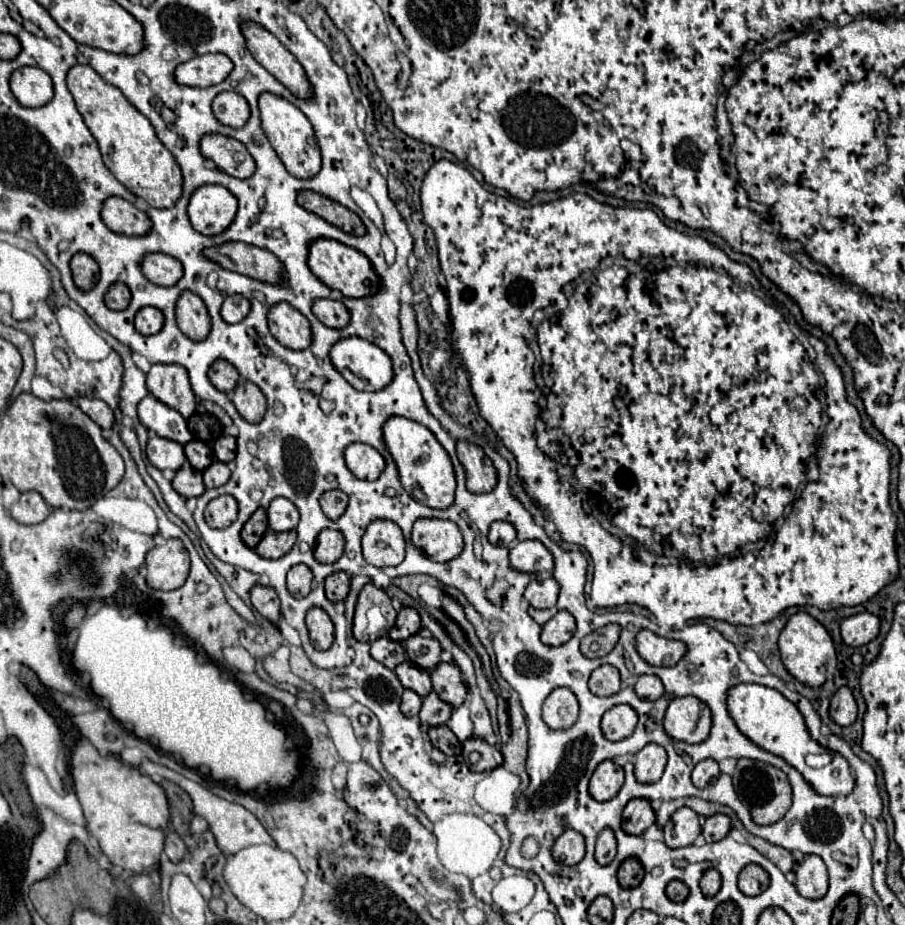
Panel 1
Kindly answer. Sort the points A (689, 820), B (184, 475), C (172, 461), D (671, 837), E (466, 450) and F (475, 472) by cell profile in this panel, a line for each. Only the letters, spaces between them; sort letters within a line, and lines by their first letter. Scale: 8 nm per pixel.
A D
B
C
E F

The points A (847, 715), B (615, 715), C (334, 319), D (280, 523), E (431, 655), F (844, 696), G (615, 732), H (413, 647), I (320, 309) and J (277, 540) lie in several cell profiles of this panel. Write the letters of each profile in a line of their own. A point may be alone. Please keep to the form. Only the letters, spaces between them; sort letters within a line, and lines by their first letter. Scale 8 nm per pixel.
A F
B G
C I
D
E H
J

